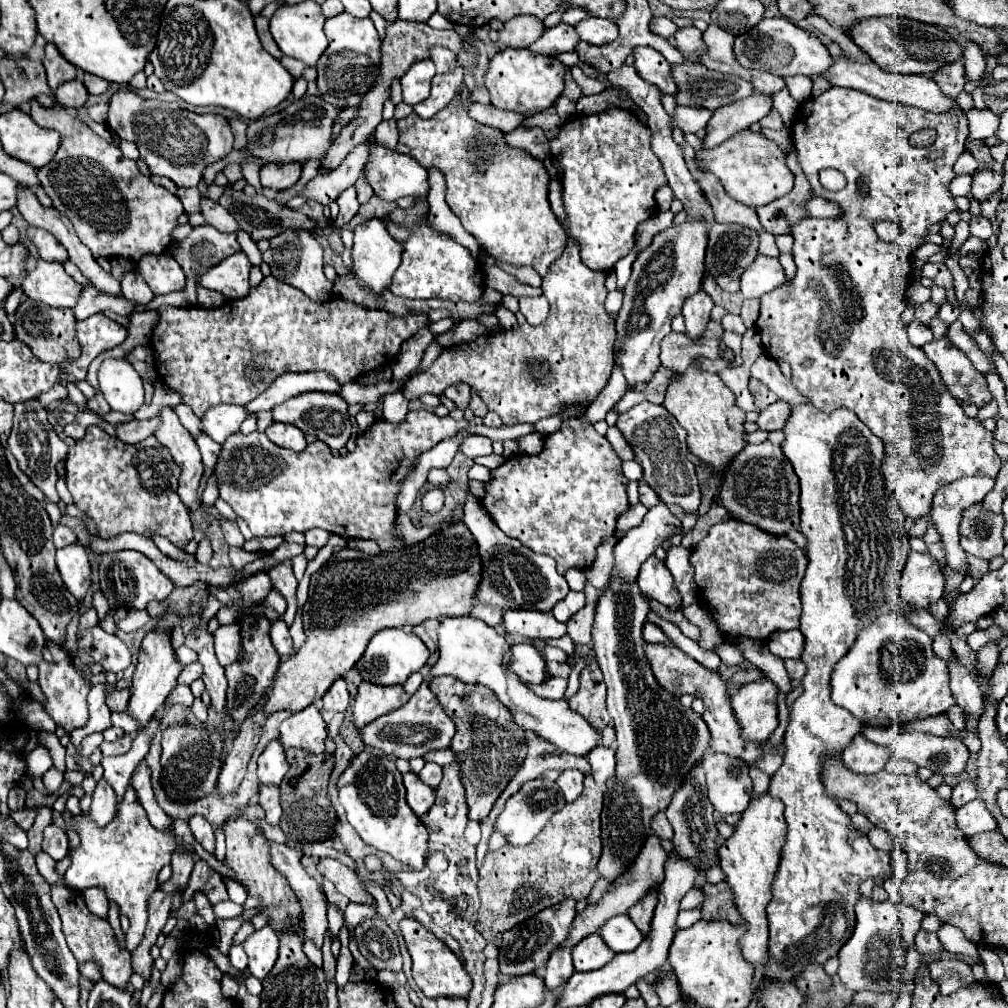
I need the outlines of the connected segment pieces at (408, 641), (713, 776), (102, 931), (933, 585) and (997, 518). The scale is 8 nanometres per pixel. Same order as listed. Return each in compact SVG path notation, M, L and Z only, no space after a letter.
M401 628L397 630L381 630L381 634L375 634L365 650L365 654L361 656L361 660L357 662L357 670L361 672L363 680L373 682L373 684L381 684L381 686L389 686L389 684L403 684L409 674L421 670L427 660L429 660L429 648L423 644L423 640L415 634L407 634Z
M709 752L703 760L709 800L719 814L741 814L751 800L753 782L741 758Z
M53 886L51 892L53 892L53 904L59 910L59 916L61 916L61 922L63 922L63 934L67 938L67 944L69 944L69 950L73 952L73 956L79 962L95 960L101 966L103 980L107 980L113 986L125 990L127 984L129 984L129 976L133 974L131 952L125 950L119 944L119 940L117 940L111 924L107 920L103 920L103 918L99 918L99 916L95 916L95 914L89 912L89 908L87 908L81 892L67 890L65 886Z
M911 550L901 578L901 596L917 608L927 608L943 598L943 590L945 576L937 560L929 552L921 554Z
M977 502L963 510L961 524L959 524L959 536L961 536L961 548L967 554L993 560L1003 552L1003 514L995 514L991 510L983 508L983 502Z

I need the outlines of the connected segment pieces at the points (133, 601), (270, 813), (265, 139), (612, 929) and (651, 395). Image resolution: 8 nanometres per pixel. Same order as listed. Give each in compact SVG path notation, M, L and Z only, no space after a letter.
M135 550L103 554L99 566L99 580L101 580L101 592L105 594L109 604L127 606L129 610L145 610L149 600L165 600L175 588L175 584L145 554Z
M259 786L259 806L267 814L269 824L279 824L281 818L281 804L279 804L279 788L277 786Z
M303 96L301 100L295 100L287 108L271 114L261 116L253 120L247 126L247 152L255 158L261 158L265 162L309 162L311 158L325 158L325 152L329 148L329 134L333 120L337 118L339 108L331 106L319 96Z
M619 914L607 920L599 934L613 952L633 952L643 942L641 930L631 922L627 914Z
M659 368L661 372L655 372L651 376L651 380L647 382L647 388L643 392L645 400L653 402L653 404L663 404L663 398L665 398L665 390L667 390L667 382L669 382L669 376L667 376L667 370Z

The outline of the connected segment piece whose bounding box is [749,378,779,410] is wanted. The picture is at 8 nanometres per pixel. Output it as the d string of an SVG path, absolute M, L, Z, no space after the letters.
M749 378L749 390L751 390L753 400L755 400L755 406L757 406L759 410L765 410L769 404L773 404L773 402L779 400L777 394L773 394L773 392L771 392L761 380L757 380L757 378Z

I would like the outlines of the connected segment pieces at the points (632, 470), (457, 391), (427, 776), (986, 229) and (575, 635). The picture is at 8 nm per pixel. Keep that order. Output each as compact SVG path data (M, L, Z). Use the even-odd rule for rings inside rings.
M623 462L623 474L629 478L629 480L641 480L643 478L643 468L637 464L637 462Z
M457 384L457 386L451 386L449 390L445 390L445 396L447 396L449 400L453 400L457 408L467 410L469 400L471 400L471 390L469 390L469 386L465 386L465 384Z
M427 762L427 764L423 766L423 770L419 772L419 778L421 778L421 782L425 782L427 786L437 788L439 782L441 782L441 766L437 766L437 764L433 764L433 762Z
M973 216L971 222L969 222L969 226L971 226L971 236L977 236L981 240L987 240L993 234L991 220L985 218L985 216Z
M588 582L585 583L585 598L587 604L571 616L571 620L567 622L569 628L569 636L573 640L575 646L583 646L583 644L591 644L591 626L593 626L593 616L595 616L595 598L597 598L597 590Z

